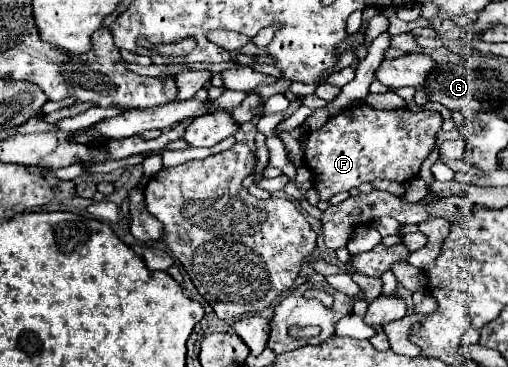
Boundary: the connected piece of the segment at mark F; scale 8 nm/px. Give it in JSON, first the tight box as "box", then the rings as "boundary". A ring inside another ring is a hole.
{"box":[303,102,443,202],"boundary":[[[361,102],[341,110],[319,130],[309,132],[305,138],[303,160],[313,172],[315,190],[323,202],[339,192],[357,188],[363,182],[395,180],[405,184],[419,174],[423,160],[435,146],[435,134],[441,130],[441,126],[443,118],[439,112],[413,112],[409,108],[377,110]]]}

